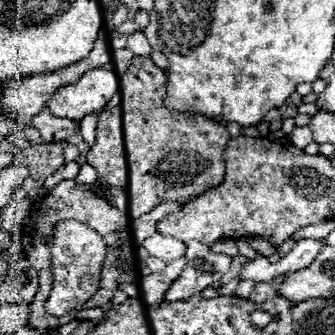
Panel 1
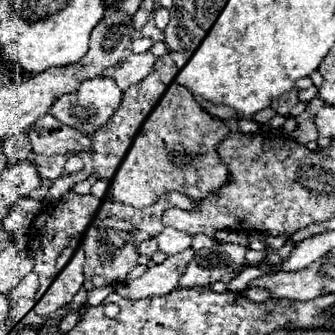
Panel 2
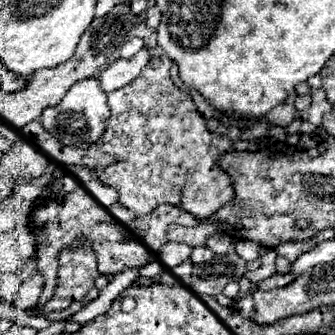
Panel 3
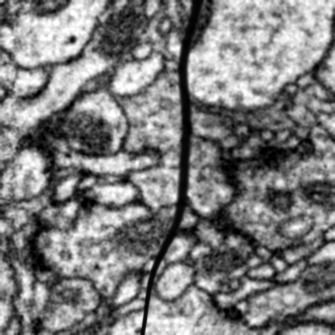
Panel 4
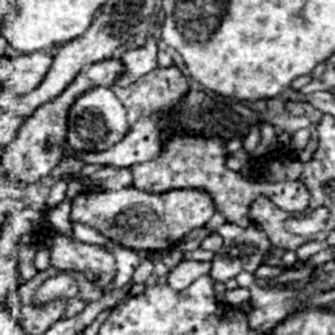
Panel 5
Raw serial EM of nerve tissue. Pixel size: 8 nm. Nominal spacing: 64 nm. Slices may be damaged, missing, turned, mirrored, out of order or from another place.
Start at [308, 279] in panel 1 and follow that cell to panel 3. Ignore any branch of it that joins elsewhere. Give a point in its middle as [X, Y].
[332, 284]

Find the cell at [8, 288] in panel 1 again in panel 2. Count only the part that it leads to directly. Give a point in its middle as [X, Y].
[31, 282]

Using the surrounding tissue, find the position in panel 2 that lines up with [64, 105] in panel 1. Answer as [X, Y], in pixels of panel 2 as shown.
[62, 111]

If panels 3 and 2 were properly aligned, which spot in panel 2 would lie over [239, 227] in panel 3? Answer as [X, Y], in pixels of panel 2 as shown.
[241, 216]

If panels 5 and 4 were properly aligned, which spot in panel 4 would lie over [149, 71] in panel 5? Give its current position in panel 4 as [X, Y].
[155, 81]

